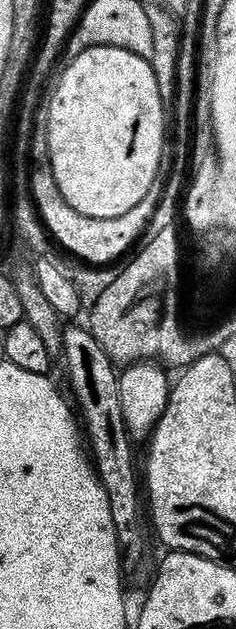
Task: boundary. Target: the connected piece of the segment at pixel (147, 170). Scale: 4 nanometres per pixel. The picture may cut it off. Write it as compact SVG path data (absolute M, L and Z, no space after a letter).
M91 47L82 53L78 53L78 57L68 59L66 65L68 68L61 73L60 80L57 81L56 88L52 91L52 100L47 100L46 103L48 108L47 144L56 188L60 190L67 203L74 205L74 209L78 209L78 213L82 213L86 217L113 219L122 213L126 213L126 209L134 209L134 205L138 205L138 201L142 201L142 197L146 197L146 193L157 182L156 174L160 171L160 154L164 151L164 111L166 111L166 104L160 100L158 81L152 72L151 62L130 53L126 49Z

